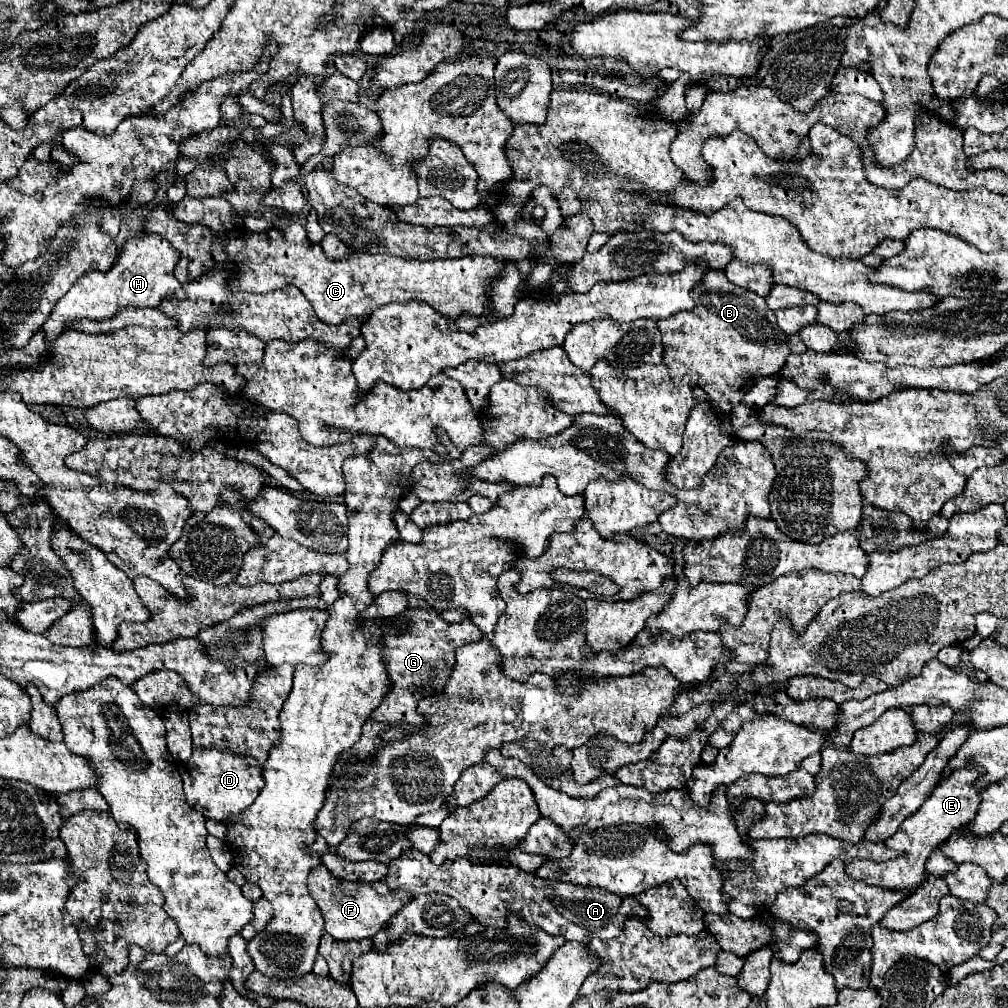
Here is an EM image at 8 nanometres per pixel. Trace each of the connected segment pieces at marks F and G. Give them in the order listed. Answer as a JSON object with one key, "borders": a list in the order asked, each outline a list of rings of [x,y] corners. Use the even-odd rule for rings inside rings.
{"borders":[[[[319,866],[319,868],[321,868],[321,876],[315,874],[309,878],[309,892],[325,918],[327,934],[331,934],[335,940],[373,938],[375,932],[385,928],[391,916],[395,916],[411,900],[411,894],[403,890],[381,896],[369,884],[357,884],[357,882],[347,882],[347,880],[343,882],[343,890],[341,890],[337,884],[339,880],[331,876],[331,872],[327,872],[325,866]]],[[[409,610],[407,620],[409,620],[409,624],[403,634],[397,632],[397,630],[401,630],[403,620],[399,620],[397,626],[393,626],[393,628],[385,628],[383,658],[387,664],[387,672],[393,680],[393,690],[385,696],[383,706],[379,706],[369,716],[371,720],[385,724],[383,740],[399,740],[399,736],[403,736],[403,728],[399,728],[397,724],[403,720],[413,726],[425,724],[425,720],[417,714],[417,702],[425,694],[433,694],[433,692],[425,692],[429,678],[439,676],[439,688],[441,688],[447,682],[451,668],[455,666],[455,650],[459,646],[465,646],[469,642],[483,638],[483,634],[479,634],[479,628],[475,628],[475,624],[469,618],[463,624],[447,624],[441,618],[441,614],[437,614],[437,612]]]]}

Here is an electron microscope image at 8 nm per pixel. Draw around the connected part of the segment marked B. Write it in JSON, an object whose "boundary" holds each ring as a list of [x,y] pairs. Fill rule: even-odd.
{"boundary":[[[721,270],[707,272],[691,290],[695,308],[677,312],[671,318],[657,320],[663,336],[663,364],[671,376],[697,372],[705,394],[719,404],[723,412],[731,412],[745,392],[747,384],[779,372],[791,350],[787,348],[787,334],[779,332],[773,310],[767,302],[745,288],[731,284]]]}

